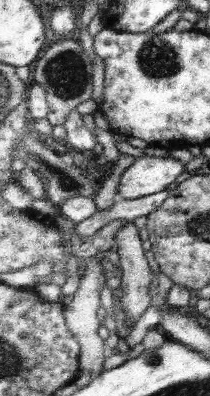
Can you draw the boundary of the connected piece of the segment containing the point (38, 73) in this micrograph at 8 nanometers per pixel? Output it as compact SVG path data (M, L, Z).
M64 38L55 42L39 57L31 67L31 81L43 87L49 103L47 119L54 125L61 125L77 105L89 100L93 95L93 65L81 48L77 38Z

